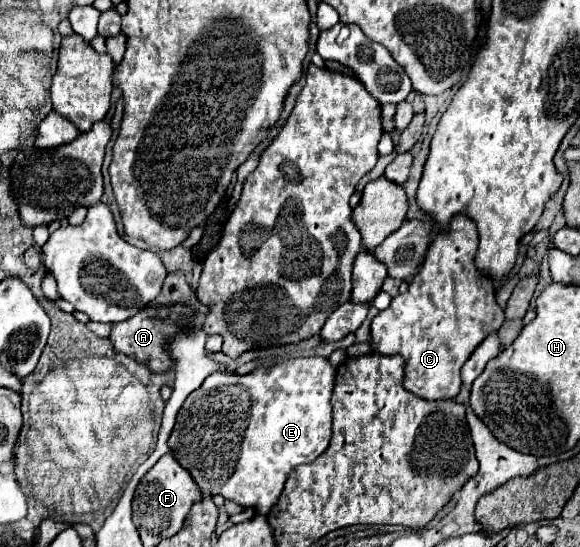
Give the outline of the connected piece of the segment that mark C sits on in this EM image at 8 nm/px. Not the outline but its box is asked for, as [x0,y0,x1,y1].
[371,216,505,400]

